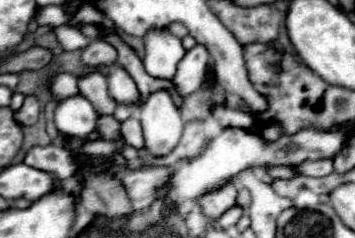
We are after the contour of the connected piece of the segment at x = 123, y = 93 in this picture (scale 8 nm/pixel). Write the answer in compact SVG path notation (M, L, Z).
M112 66L110 76L108 76L108 96L116 102L116 104L140 104L140 92L134 84L134 80L130 80L130 76L126 76L126 72L122 72L122 68Z

